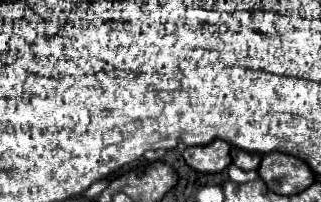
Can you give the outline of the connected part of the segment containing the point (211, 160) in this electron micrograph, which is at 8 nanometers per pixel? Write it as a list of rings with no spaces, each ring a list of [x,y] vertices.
[[[213,141],[209,145],[201,145],[201,147],[189,147],[183,157],[187,161],[189,167],[203,171],[203,173],[219,173],[225,167],[231,165],[231,145],[227,141]]]

